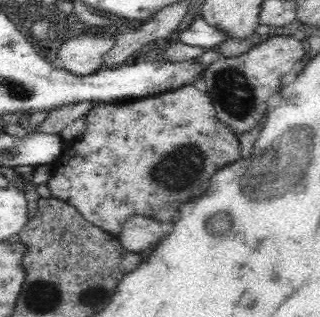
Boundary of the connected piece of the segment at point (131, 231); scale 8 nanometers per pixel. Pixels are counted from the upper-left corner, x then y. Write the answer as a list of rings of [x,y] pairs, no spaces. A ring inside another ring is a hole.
[[[132,216],[122,227],[118,239],[126,250],[140,254],[142,250],[153,249],[164,235],[158,222],[144,216]]]

